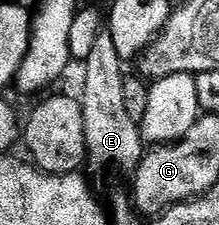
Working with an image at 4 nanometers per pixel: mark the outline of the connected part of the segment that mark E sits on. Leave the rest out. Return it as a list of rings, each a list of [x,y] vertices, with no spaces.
[[[110,29],[99,31],[97,40],[93,40],[93,49],[85,60],[85,66],[87,71],[83,74],[81,101],[85,116],[87,162],[95,170],[116,166],[119,170],[133,172],[139,167],[139,161],[144,156],[145,143],[140,123],[134,122],[125,109],[125,62],[119,57],[117,44],[113,44]]]

